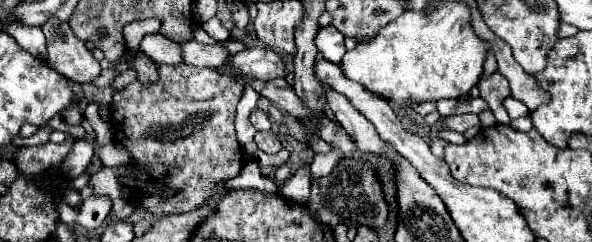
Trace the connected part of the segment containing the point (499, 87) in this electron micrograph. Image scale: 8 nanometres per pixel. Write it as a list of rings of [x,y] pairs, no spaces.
[[[493,73],[493,75],[481,79],[479,89],[481,89],[481,97],[491,105],[491,111],[493,111],[495,119],[499,123],[503,123],[503,125],[509,125],[511,119],[509,119],[507,111],[503,109],[503,99],[511,95],[507,79],[503,75],[499,75],[499,73]]]

